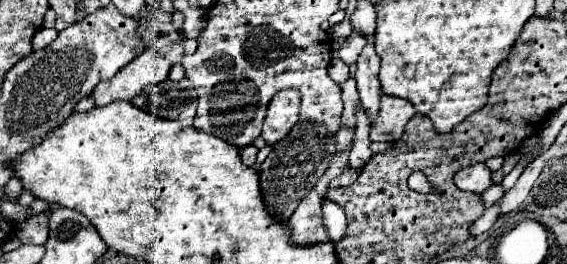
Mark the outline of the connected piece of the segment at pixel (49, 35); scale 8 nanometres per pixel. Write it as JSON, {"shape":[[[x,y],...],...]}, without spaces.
{"shape":[[[41,29],[35,37],[33,37],[33,49],[43,49],[47,47],[51,41],[55,41],[59,35],[59,31],[55,29]]]}

